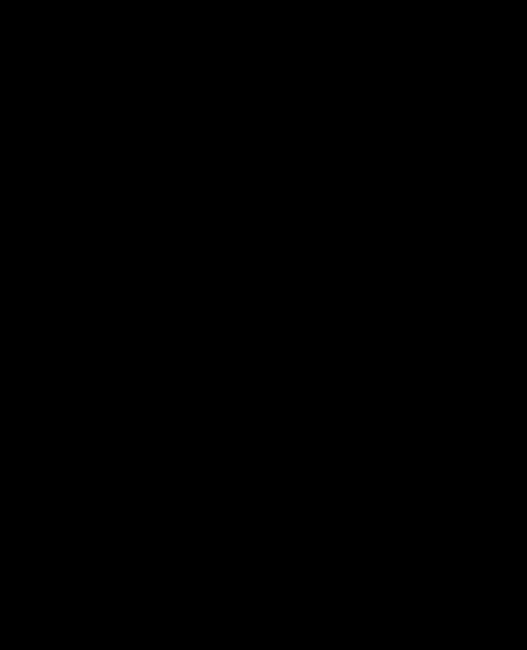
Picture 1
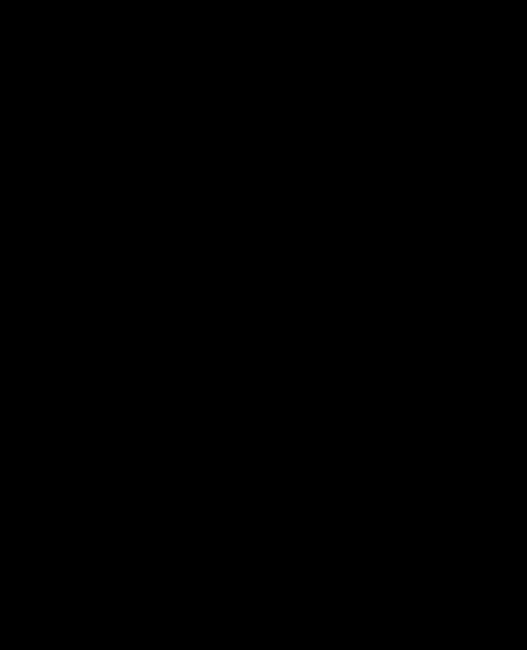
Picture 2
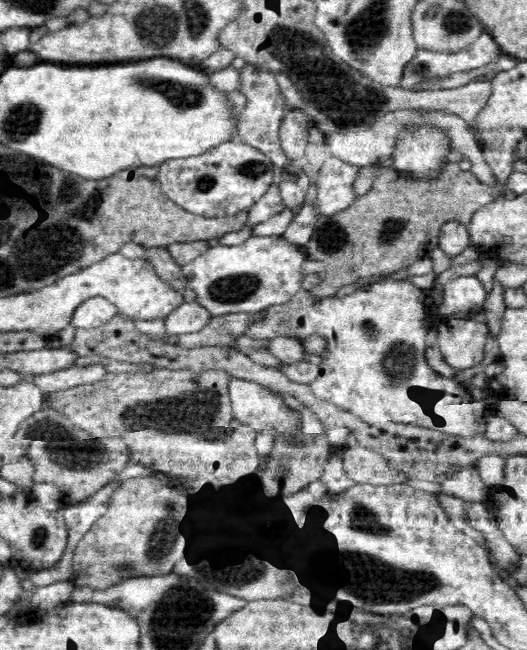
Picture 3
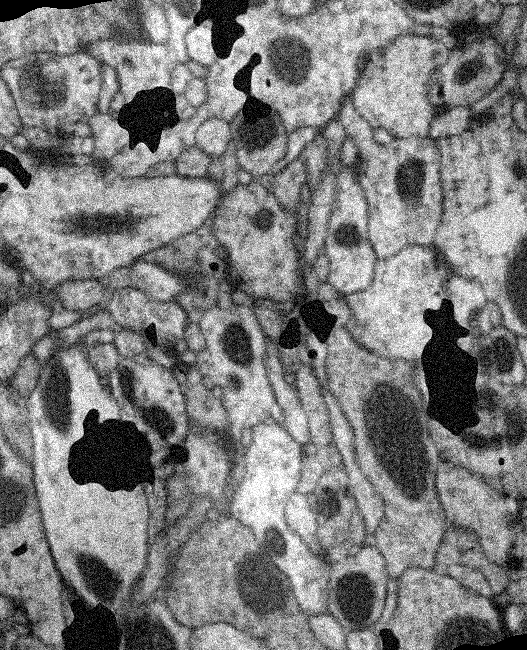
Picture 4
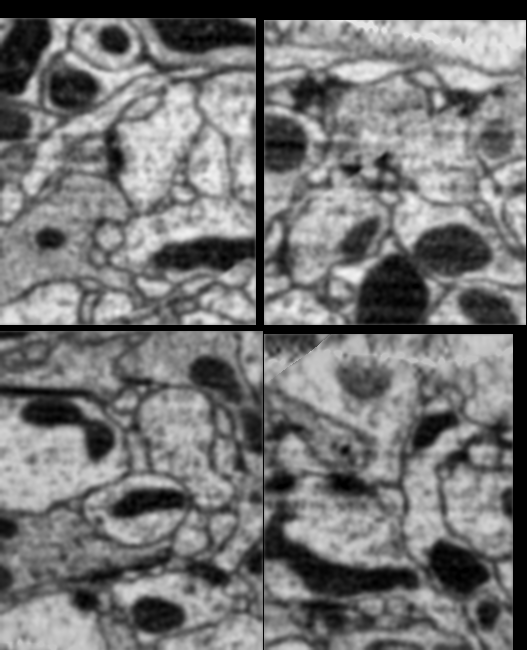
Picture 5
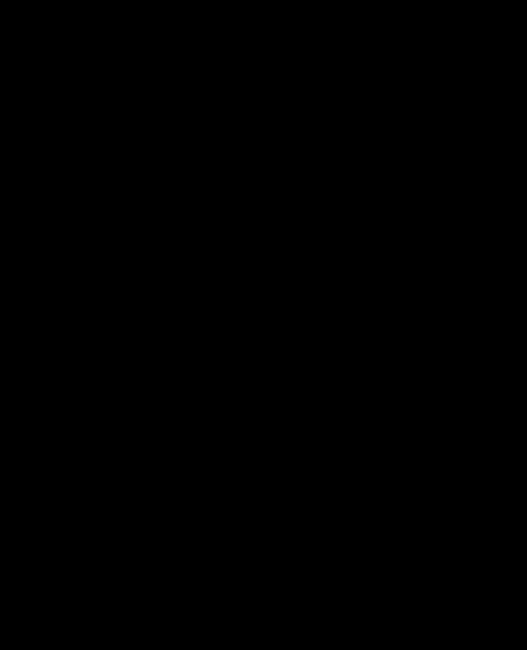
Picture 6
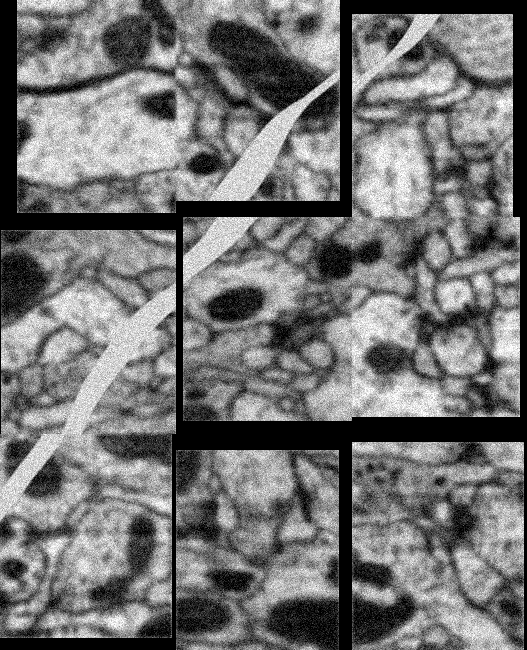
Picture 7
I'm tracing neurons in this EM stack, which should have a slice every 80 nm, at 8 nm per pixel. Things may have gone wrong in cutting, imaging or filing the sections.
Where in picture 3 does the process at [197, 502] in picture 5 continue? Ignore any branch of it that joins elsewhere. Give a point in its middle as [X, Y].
[259, 125]

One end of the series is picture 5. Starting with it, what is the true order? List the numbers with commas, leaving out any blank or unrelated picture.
5, 3, 7, 4

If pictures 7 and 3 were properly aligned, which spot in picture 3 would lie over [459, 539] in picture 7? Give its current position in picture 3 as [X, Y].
[484, 512]

